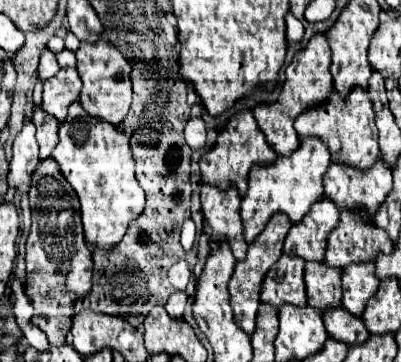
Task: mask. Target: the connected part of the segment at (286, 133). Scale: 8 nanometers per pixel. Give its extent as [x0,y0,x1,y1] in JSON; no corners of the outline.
[254,33,332,155]

